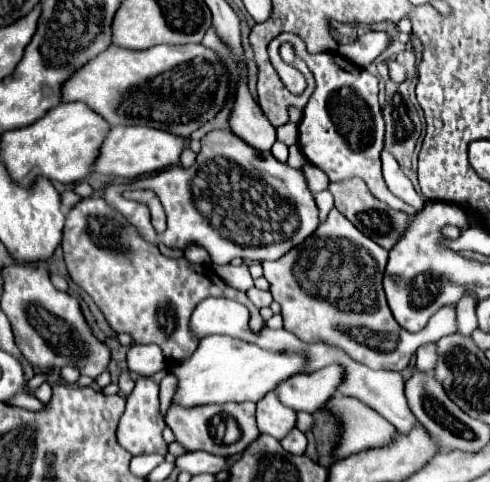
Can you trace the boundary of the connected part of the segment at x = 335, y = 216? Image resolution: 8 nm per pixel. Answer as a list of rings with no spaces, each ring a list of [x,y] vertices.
[[[331,209],[325,223],[299,247],[277,261],[261,261],[265,279],[271,283],[269,291],[281,305],[287,331],[307,343],[331,341],[371,369],[403,371],[417,347],[457,331],[455,309],[443,307],[423,331],[407,333],[397,325],[385,301],[381,285],[385,263],[387,251],[365,237],[337,209]]]

